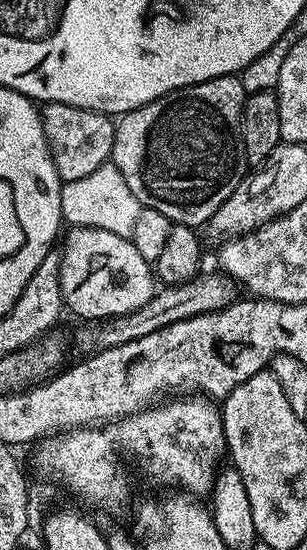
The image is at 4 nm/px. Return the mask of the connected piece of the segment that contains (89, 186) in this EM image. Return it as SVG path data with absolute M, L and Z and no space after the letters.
M114 164L97 168L95 172L89 172L89 176L81 176L81 180L65 182L61 188L59 212L62 221L71 228L77 226L99 228L125 238L133 232L133 224L137 224L140 209L137 196L129 192L125 176L121 176L121 172Z

